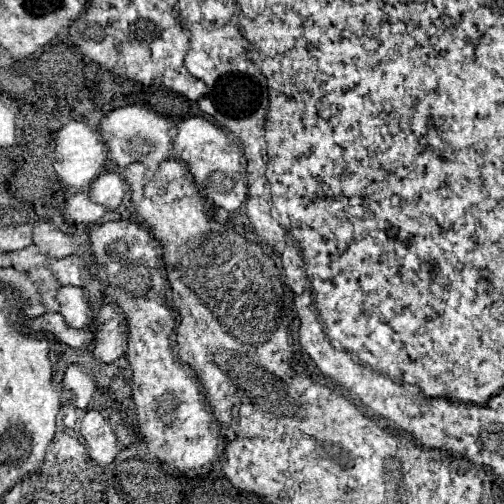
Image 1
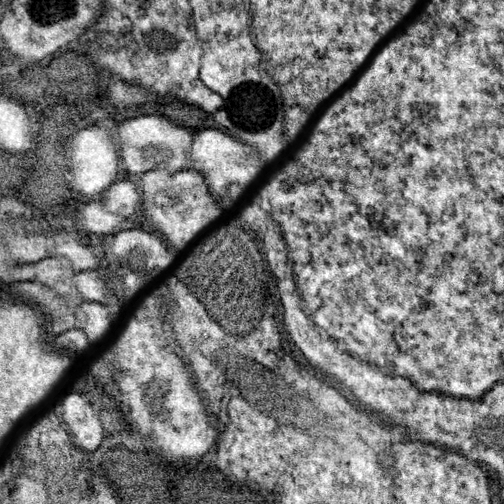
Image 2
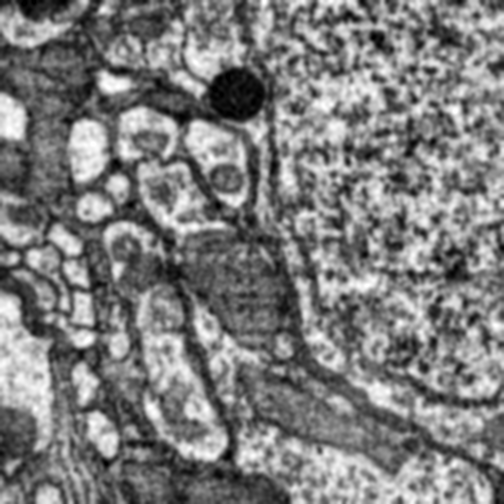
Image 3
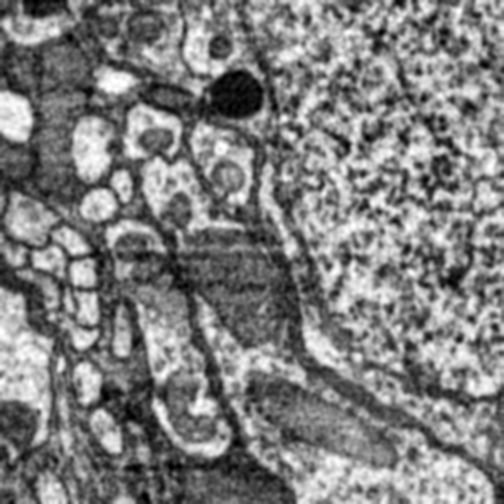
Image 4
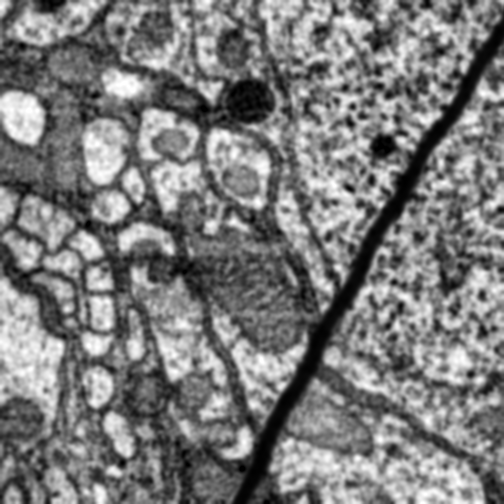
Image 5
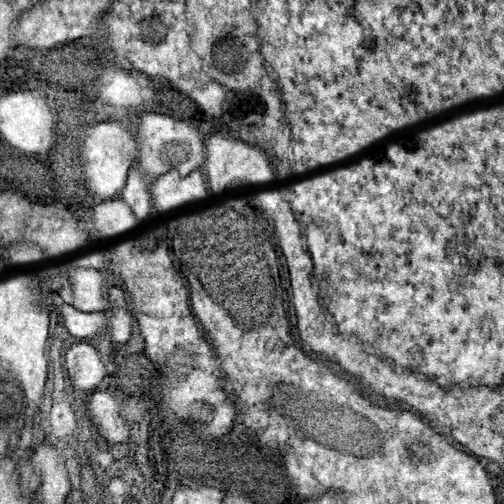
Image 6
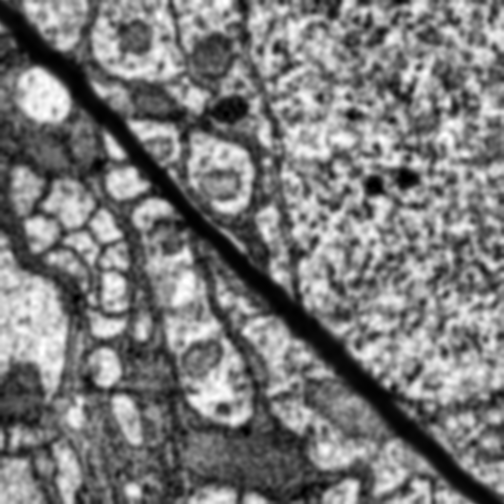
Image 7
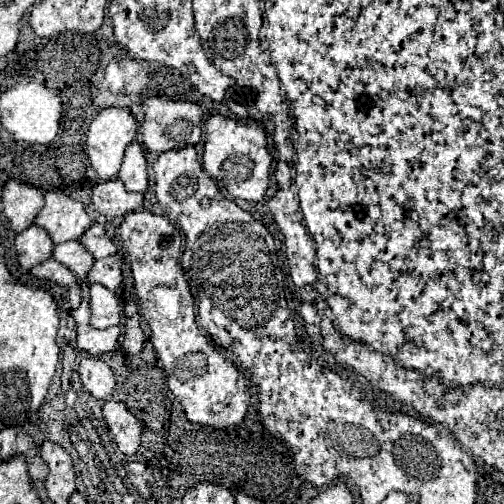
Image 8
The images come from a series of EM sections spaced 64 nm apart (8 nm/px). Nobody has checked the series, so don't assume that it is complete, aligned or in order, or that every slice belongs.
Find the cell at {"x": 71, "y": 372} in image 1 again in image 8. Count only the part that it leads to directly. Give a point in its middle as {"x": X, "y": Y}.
{"x": 98, "y": 379}

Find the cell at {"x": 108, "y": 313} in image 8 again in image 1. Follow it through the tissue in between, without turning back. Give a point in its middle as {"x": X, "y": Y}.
{"x": 73, "y": 309}

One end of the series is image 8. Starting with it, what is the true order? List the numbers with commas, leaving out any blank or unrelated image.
8, 7, 6, 5, 4, 3, 2, 1

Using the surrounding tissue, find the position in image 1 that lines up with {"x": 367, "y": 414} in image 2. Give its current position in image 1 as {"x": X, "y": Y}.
{"x": 374, "y": 420}

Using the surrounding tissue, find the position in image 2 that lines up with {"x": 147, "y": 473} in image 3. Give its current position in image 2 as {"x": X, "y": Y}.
{"x": 133, "y": 462}

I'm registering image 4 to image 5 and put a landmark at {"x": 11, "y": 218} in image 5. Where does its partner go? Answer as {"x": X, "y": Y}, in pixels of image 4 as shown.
{"x": 4, "y": 215}

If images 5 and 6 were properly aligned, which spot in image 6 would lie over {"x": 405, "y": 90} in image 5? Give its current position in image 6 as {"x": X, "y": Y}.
{"x": 398, "y": 100}

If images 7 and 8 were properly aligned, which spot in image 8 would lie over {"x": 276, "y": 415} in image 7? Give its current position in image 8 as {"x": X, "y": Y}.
{"x": 261, "y": 430}

